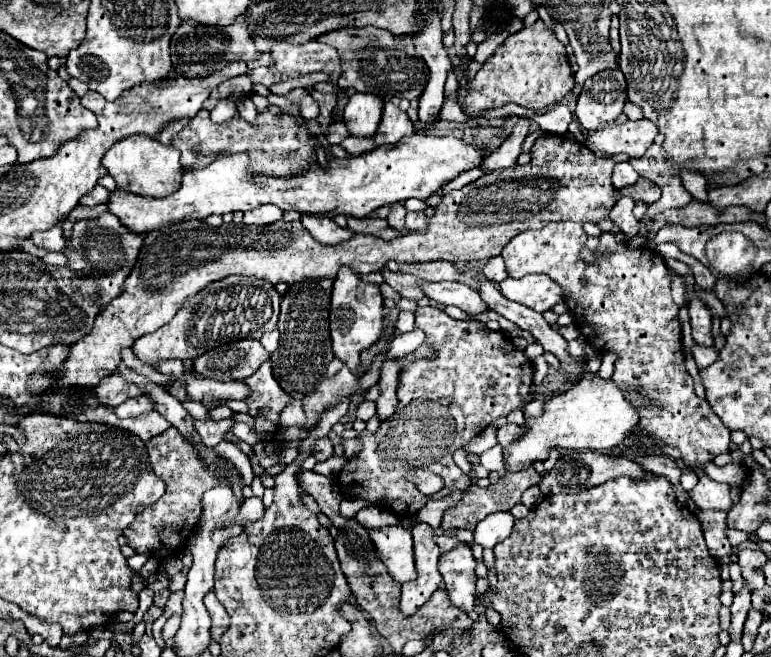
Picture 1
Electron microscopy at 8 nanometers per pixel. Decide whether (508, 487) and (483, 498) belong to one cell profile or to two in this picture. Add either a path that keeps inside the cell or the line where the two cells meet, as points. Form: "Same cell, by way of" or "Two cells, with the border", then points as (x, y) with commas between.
Same cell, by way of (496, 493)

